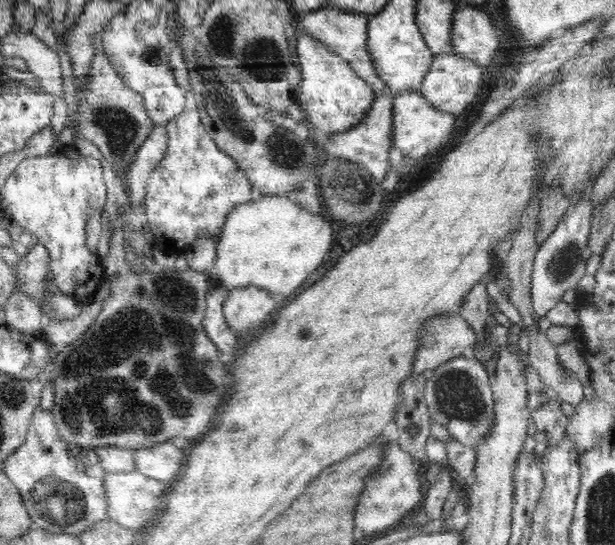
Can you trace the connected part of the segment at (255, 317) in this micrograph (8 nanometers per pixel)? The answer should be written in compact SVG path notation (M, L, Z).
M249 285L230 289L229 298L223 304L225 321L238 334L255 335L271 321L277 303L271 299L270 292Z

